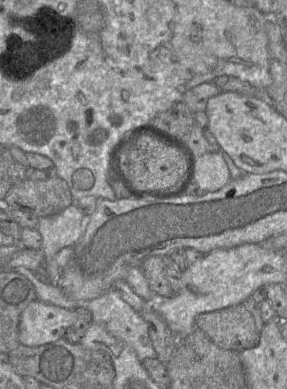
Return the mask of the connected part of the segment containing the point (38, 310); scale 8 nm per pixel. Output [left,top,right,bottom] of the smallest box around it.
[19,299,76,346]

